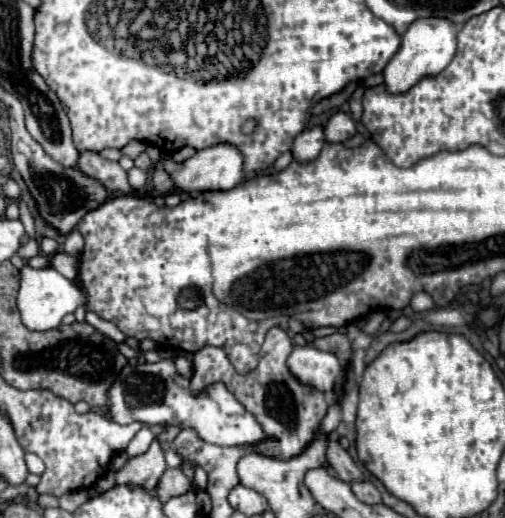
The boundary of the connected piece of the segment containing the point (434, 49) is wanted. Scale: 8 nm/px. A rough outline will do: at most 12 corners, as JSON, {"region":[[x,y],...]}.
{"region":[[416,19],[384,69],[404,93],[456,55],[458,25]]}

